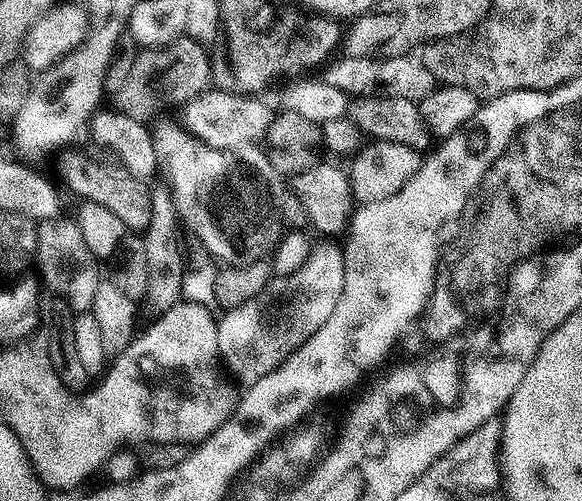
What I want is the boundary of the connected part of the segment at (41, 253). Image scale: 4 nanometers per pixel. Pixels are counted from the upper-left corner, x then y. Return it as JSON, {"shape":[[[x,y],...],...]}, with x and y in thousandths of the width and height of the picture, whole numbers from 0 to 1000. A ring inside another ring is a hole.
{"shape":[[[93,437],[64,453],[62,543],[69,559],[93,593],[105,593],[125,619],[127,627],[151,625],[163,605],[163,581],[177,565],[175,531],[156,509],[149,485],[143,485],[143,461],[127,439]],[[70,543],[70,545],[69,545]],[[77,559],[77,561],[76,561]]]}

